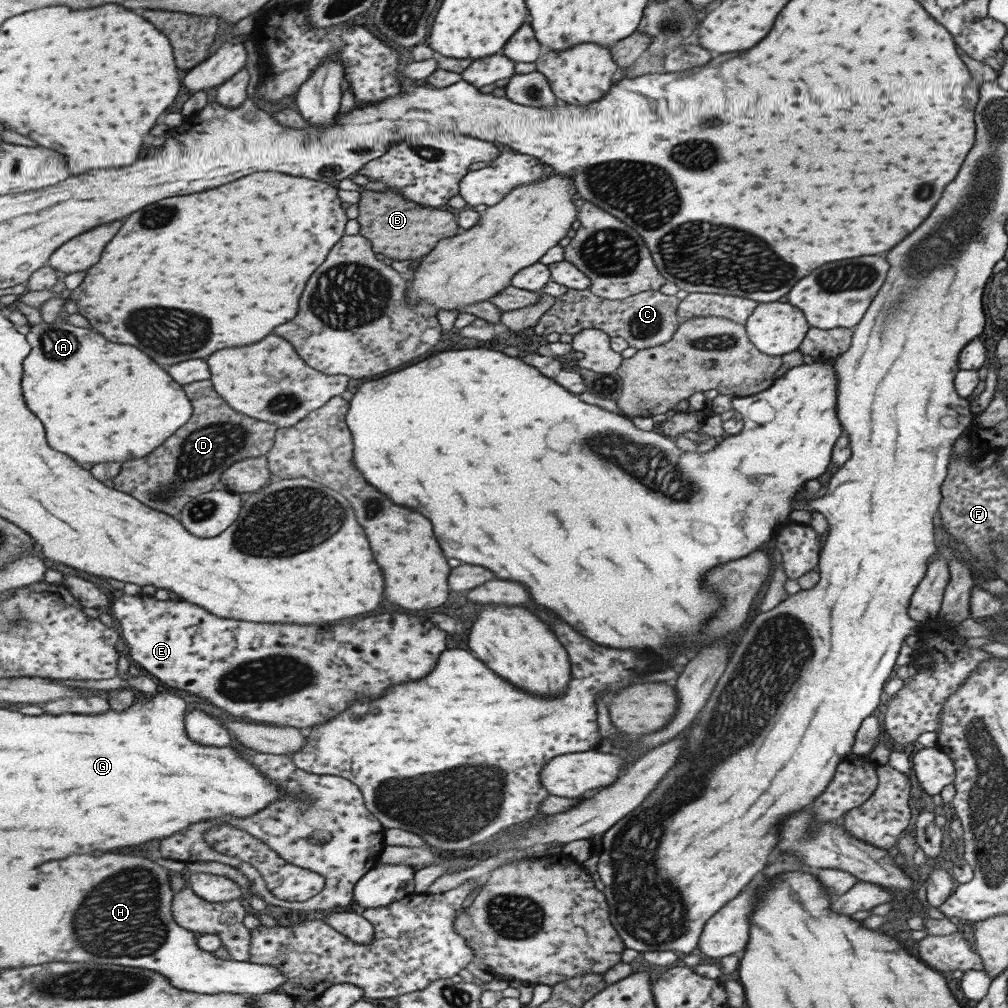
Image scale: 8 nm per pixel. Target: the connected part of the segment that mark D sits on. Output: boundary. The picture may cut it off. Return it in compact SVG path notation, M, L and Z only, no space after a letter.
M212 380L191 382L184 385L194 406L191 420L175 435L157 448L153 456L131 460L123 466L121 474L113 480L115 488L127 492L150 508L157 508L171 516L181 516L183 508L196 496L209 493L223 473L236 462L269 454L276 443L277 424L255 420L237 412L216 391Z

